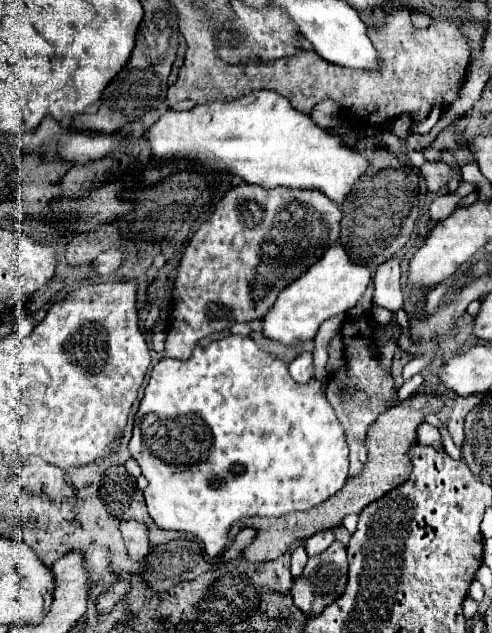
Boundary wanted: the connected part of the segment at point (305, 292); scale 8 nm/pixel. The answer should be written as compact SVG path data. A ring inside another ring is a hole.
M332 245L332 249L328 249L318 263L314 263L302 277L298 277L294 283L290 283L284 291L278 293L276 303L262 317L262 335L282 345L298 345L312 341L318 333L318 327L326 319L346 313L362 299L368 283L368 267L352 263L342 245Z

